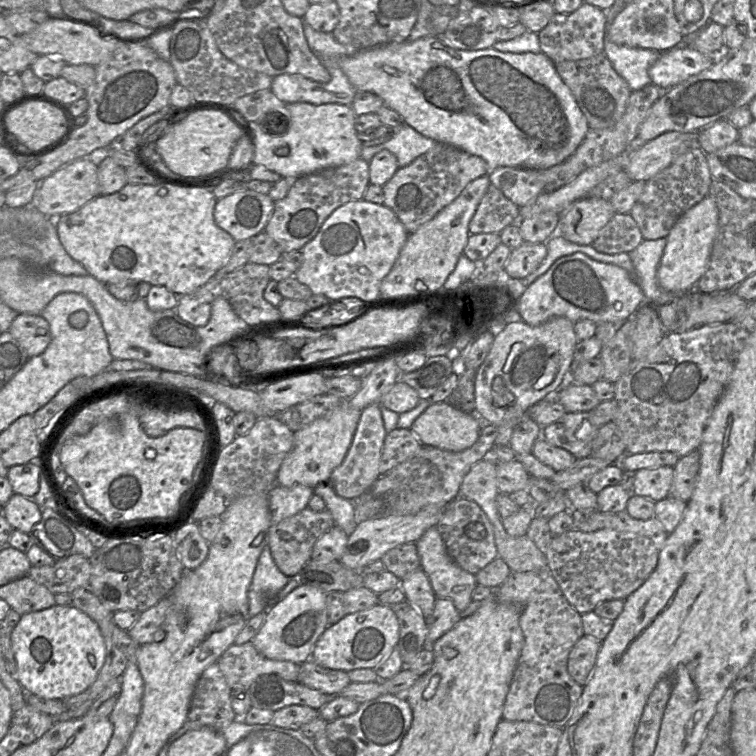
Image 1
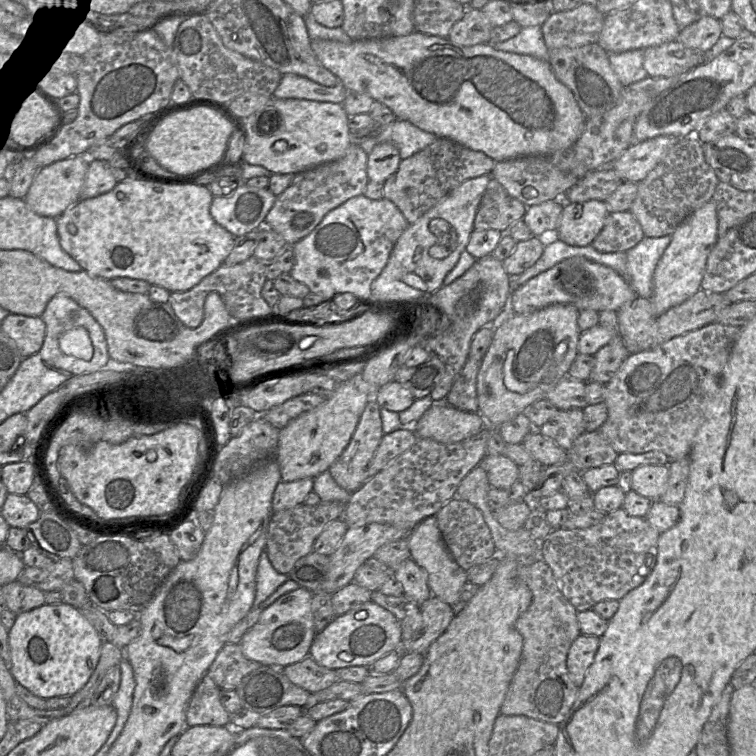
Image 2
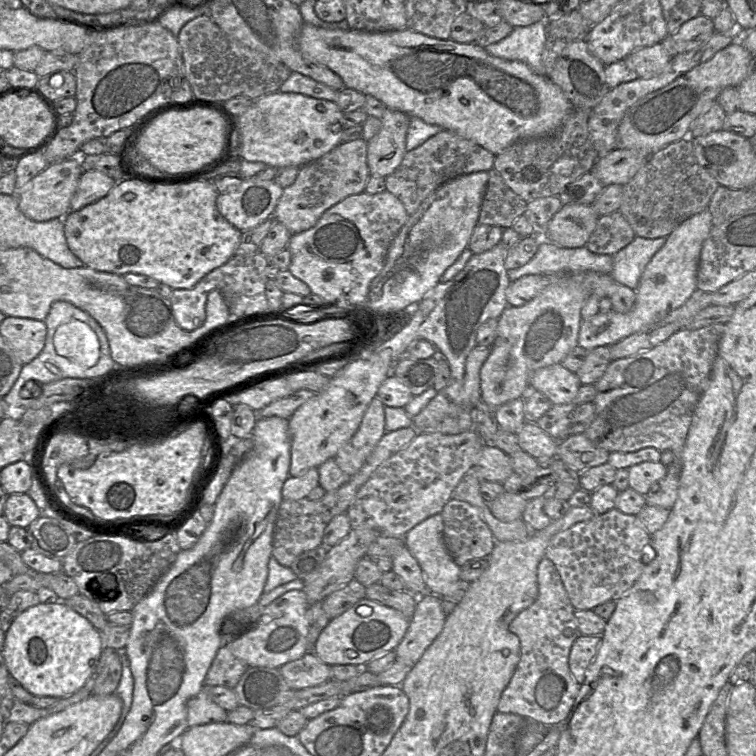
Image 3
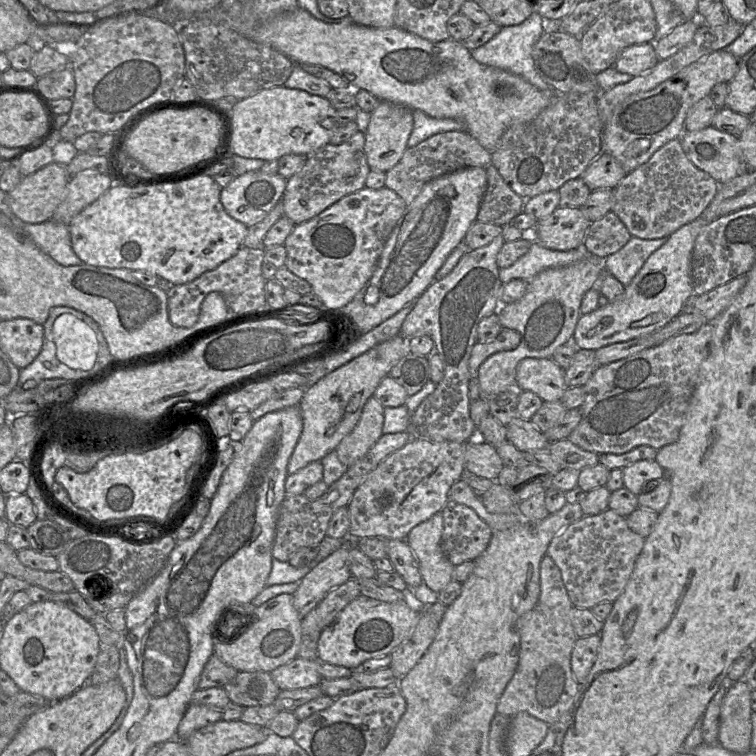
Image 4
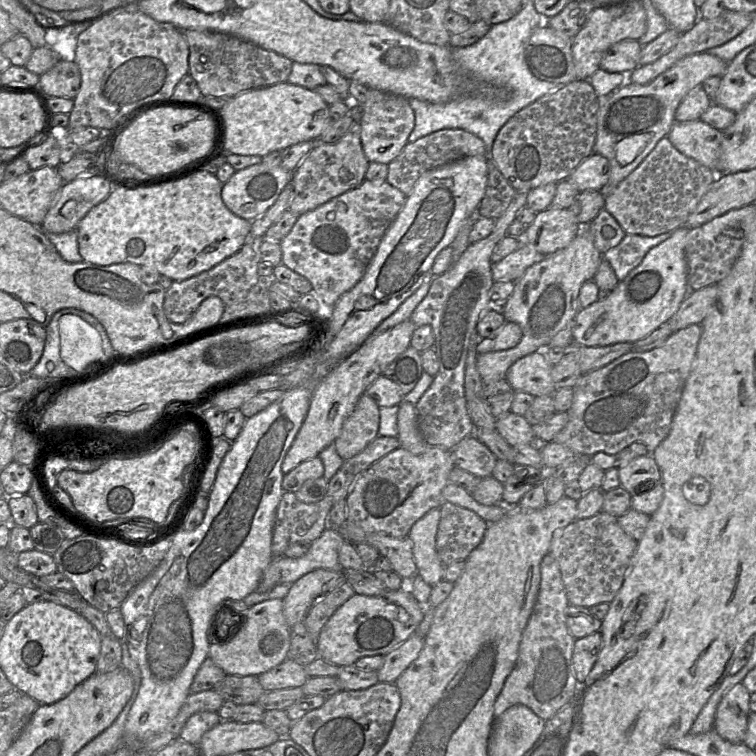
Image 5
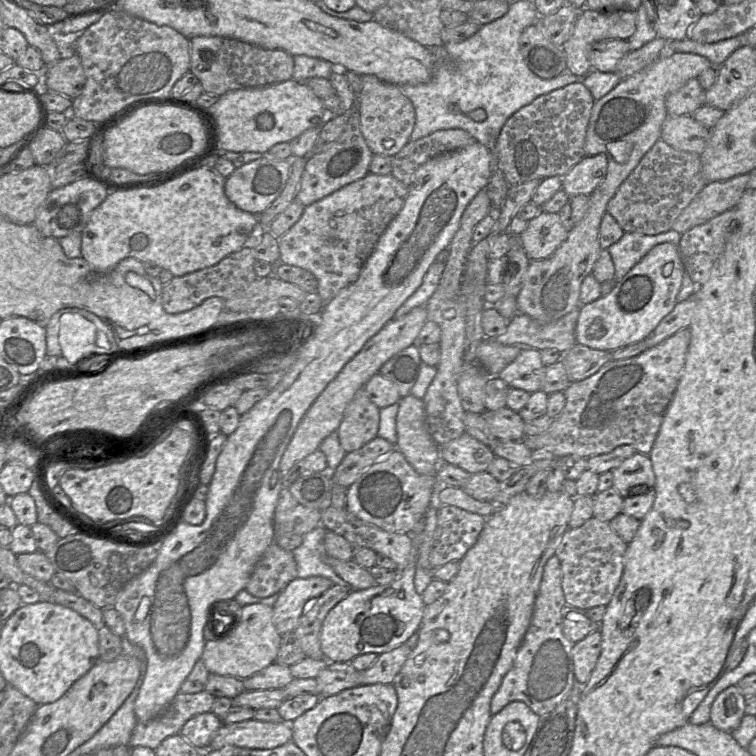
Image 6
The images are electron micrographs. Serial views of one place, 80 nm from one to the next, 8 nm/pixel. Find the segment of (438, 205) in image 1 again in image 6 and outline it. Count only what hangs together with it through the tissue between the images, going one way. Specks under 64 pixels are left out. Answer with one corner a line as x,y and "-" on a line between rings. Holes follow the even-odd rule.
462,129
438,130
416,141
410,140
393,157
391,175
409,189
412,177
419,166
436,156
475,142
476,139

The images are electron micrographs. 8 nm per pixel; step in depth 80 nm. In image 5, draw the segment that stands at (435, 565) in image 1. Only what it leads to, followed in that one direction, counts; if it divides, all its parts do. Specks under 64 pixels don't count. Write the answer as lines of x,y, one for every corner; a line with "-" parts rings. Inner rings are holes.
440,508
433,509
413,525
408,535
413,542
417,574
431,587
444,579
447,567
440,561
436,549
440,520

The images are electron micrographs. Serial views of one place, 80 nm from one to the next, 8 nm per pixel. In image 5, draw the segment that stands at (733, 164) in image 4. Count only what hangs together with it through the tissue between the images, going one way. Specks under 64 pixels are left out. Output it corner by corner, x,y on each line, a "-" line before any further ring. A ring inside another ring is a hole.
698,119
686,122
675,122
668,133
667,138
679,152
696,160
719,175
716,171
716,166
720,154
722,135
722,131
719,131

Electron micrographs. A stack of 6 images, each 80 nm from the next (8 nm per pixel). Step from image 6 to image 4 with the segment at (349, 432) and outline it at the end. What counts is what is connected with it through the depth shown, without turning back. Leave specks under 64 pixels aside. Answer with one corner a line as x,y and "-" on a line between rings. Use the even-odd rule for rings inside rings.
370,397
357,425
344,437
336,450
339,461
350,467
362,458
383,435
384,407
375,397

